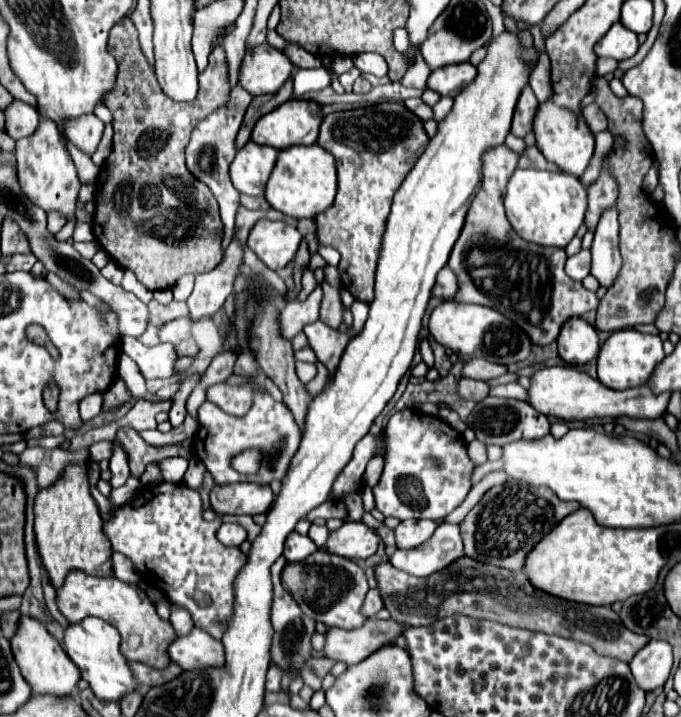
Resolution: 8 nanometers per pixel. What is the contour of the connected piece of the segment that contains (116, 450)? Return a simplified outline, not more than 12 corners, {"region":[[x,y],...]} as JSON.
{"region":[[111,440],[111,486],[123,486],[129,474],[129,458],[119,440]]}

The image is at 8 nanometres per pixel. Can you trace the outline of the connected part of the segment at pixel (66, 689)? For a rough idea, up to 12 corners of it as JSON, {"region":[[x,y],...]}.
{"region":[[39,620],[11,650],[33,694],[71,696],[79,668]]}

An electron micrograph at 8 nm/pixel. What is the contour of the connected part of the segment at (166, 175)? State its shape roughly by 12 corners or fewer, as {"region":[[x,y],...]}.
{"region":[[129,16],[103,104],[93,234],[145,288],[223,260],[185,146],[229,102],[225,48],[193,102],[163,94]]}

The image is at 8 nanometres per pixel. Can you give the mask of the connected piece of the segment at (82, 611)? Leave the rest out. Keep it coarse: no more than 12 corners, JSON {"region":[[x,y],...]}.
{"region":[[71,570],[55,596],[69,620],[97,616],[121,652],[169,664],[171,622],[133,584]]}

